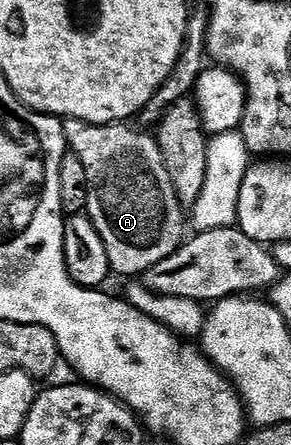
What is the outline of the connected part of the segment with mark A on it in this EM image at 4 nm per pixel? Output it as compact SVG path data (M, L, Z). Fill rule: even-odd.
M63 120L63 133L67 139L70 152L77 154L85 166L87 179L86 216L93 222L101 242L105 242L105 254L109 254L112 273L120 272L129 278L142 277L157 262L172 256L184 243L183 224L185 228L185 208L179 203L169 182L169 170L161 158L159 141L154 135L140 130L127 122L118 124L87 124L83 120Z

